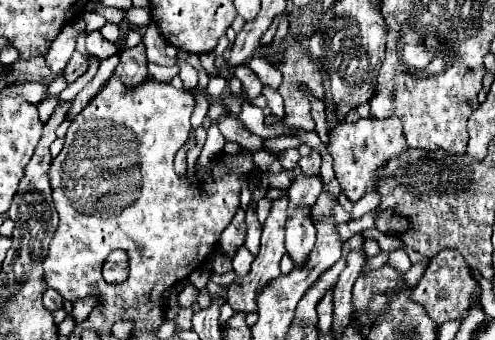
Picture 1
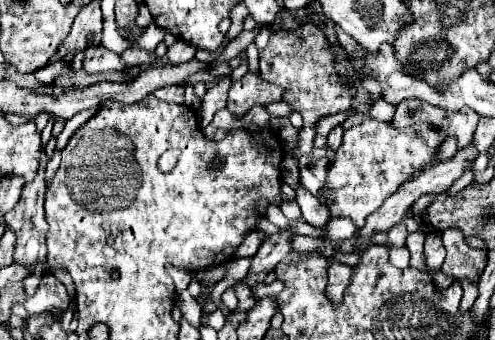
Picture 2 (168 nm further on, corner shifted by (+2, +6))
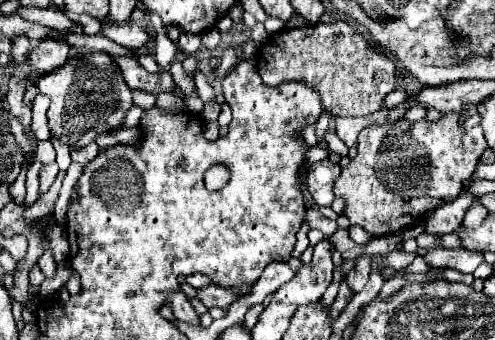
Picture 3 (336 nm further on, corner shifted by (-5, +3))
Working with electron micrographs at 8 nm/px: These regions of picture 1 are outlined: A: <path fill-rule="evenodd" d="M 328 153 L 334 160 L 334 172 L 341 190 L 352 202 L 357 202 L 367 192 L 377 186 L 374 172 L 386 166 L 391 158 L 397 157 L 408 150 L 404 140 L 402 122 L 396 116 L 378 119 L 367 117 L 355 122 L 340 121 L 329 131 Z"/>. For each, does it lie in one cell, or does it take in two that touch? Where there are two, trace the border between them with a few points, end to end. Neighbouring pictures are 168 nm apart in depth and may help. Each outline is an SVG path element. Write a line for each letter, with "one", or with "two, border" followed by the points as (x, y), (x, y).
A: one

